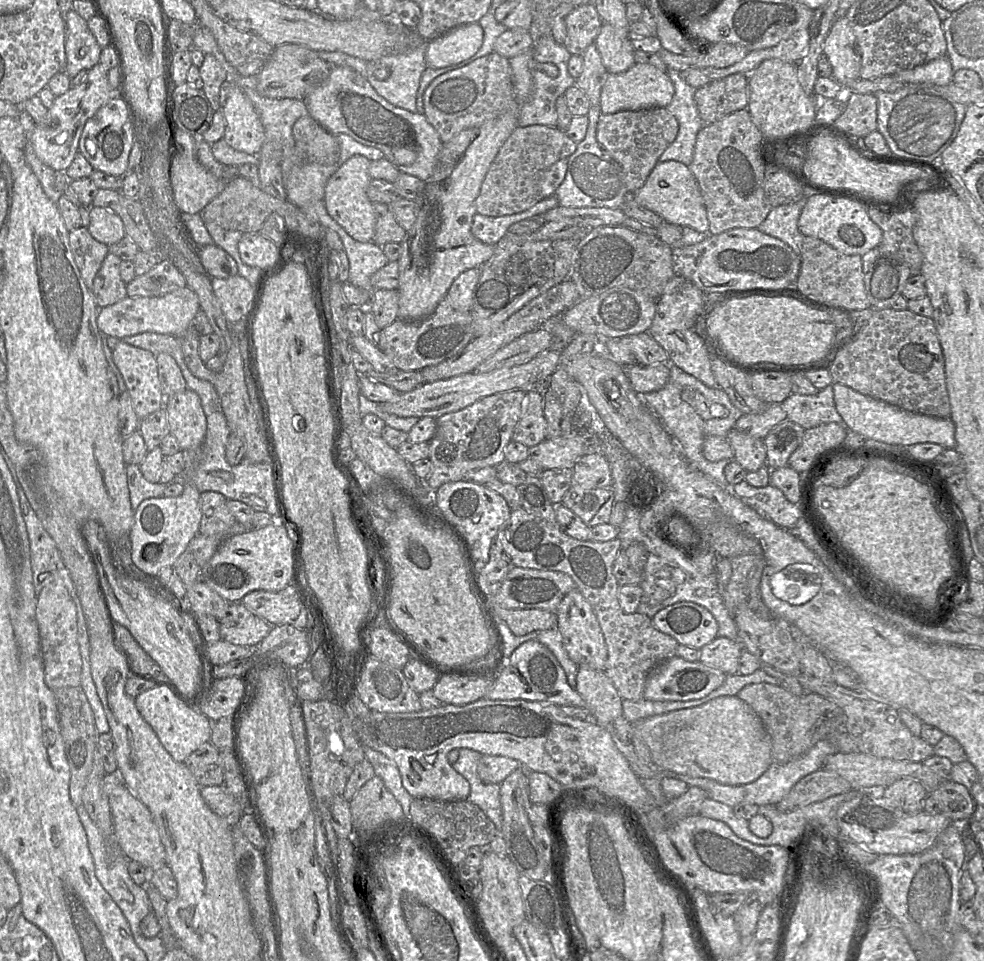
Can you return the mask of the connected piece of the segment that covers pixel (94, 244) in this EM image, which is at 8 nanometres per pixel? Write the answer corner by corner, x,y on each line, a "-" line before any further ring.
86,227
70,231
69,244
80,274
91,290
95,276
109,253
109,248
94,239

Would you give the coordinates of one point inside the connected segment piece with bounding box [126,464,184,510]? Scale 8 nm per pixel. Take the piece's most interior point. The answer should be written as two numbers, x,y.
140,489

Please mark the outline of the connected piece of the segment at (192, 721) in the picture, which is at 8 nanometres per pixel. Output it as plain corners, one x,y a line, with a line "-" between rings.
154,685
139,694
134,702
143,719
151,726
162,746
175,761
183,762
199,746
210,741
212,723
216,721
211,721
198,709
186,706
169,688

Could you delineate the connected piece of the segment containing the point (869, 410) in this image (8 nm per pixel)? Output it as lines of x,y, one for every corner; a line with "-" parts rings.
832,383
837,412
848,430
889,445
910,446
935,443
944,449
955,448
955,426
950,418
931,417
904,410
885,401
863,395
840,383

